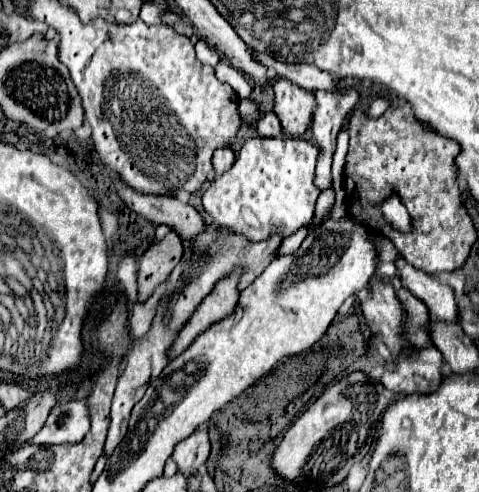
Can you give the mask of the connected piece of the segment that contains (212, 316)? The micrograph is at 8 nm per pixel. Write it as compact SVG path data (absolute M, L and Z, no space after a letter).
M240 272L220 280L218 288L210 294L210 298L204 298L202 306L196 310L196 314L190 318L190 322L176 336L176 342L172 348L172 358L182 354L196 340L196 336L202 334L208 326L212 326L218 318L226 318L228 314L232 314L232 310L236 308L236 302L238 302L238 294L240 294L236 290L238 274Z

